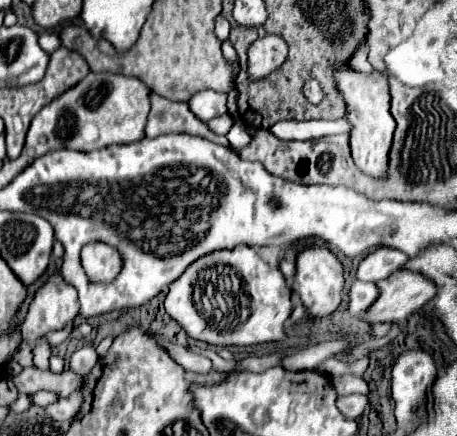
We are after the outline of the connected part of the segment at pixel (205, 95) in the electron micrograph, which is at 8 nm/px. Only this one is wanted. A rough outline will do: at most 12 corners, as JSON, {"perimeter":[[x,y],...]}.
{"perimeter":[[202,90],[188,106],[202,122],[228,112],[226,94]]}

